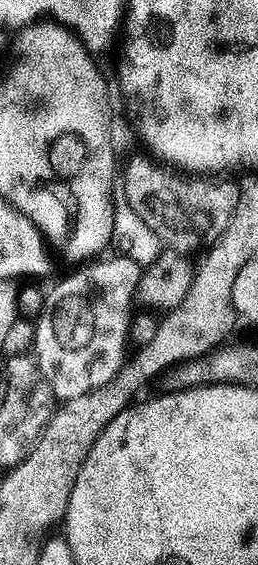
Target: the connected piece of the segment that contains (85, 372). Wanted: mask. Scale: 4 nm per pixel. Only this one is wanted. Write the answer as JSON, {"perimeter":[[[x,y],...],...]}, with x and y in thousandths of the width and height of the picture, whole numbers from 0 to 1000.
{"perimeter":[[[434,450],[422,460],[403,458],[306,473],[318,476],[225,497],[202,519],[194,513],[174,522],[171,550],[136,568],[132,635],[233,712],[302,704],[302,697],[333,697],[380,683],[411,683],[411,676],[426,676],[488,641],[477,609],[500,607],[496,575],[519,558],[527,508],[543,497],[550,469],[461,450]]]}

